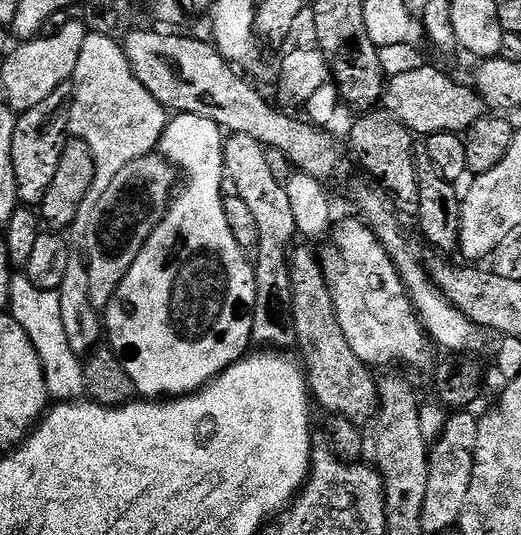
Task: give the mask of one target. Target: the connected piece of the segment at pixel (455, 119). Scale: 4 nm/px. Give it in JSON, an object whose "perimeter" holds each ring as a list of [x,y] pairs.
{"perimeter":[[[419,66],[416,70],[401,71],[392,82],[390,79],[386,83],[382,105],[386,113],[392,114],[412,135],[426,136],[437,132],[459,134],[484,118],[489,110],[479,91],[467,86],[454,82],[435,66]]]}

